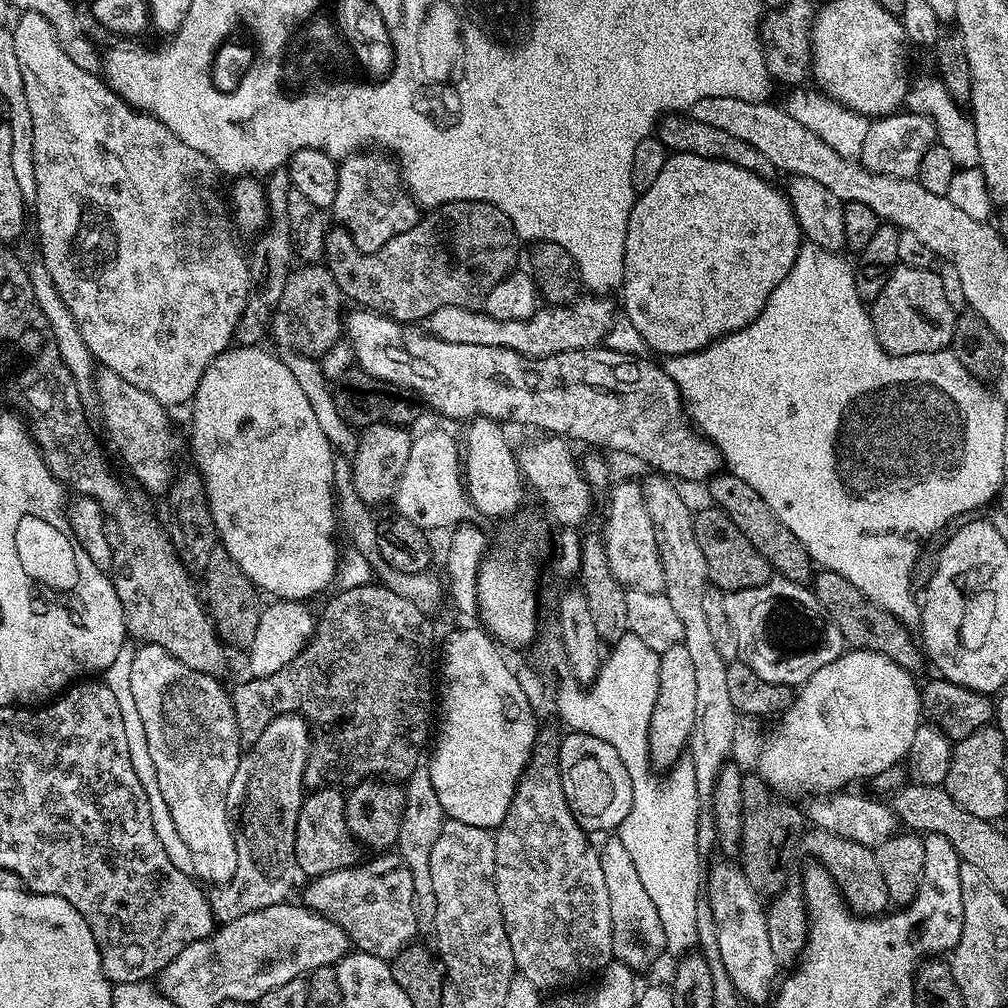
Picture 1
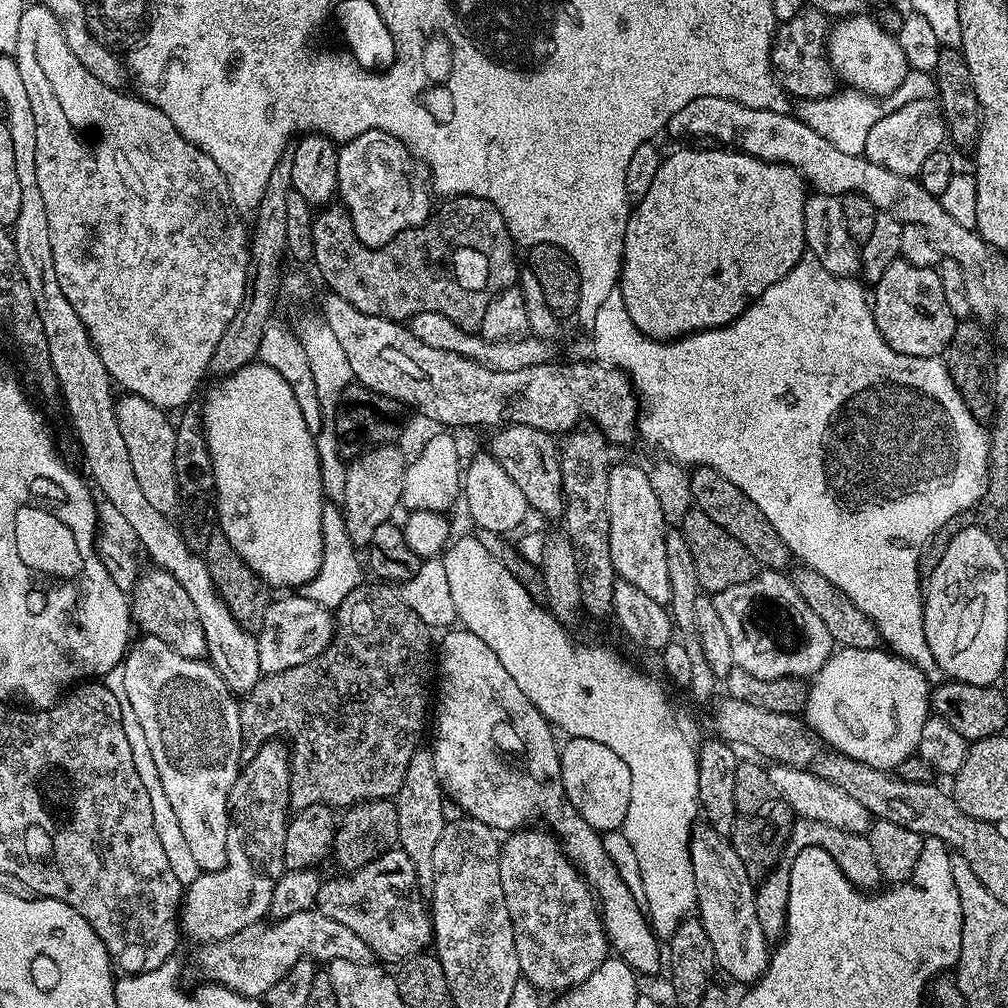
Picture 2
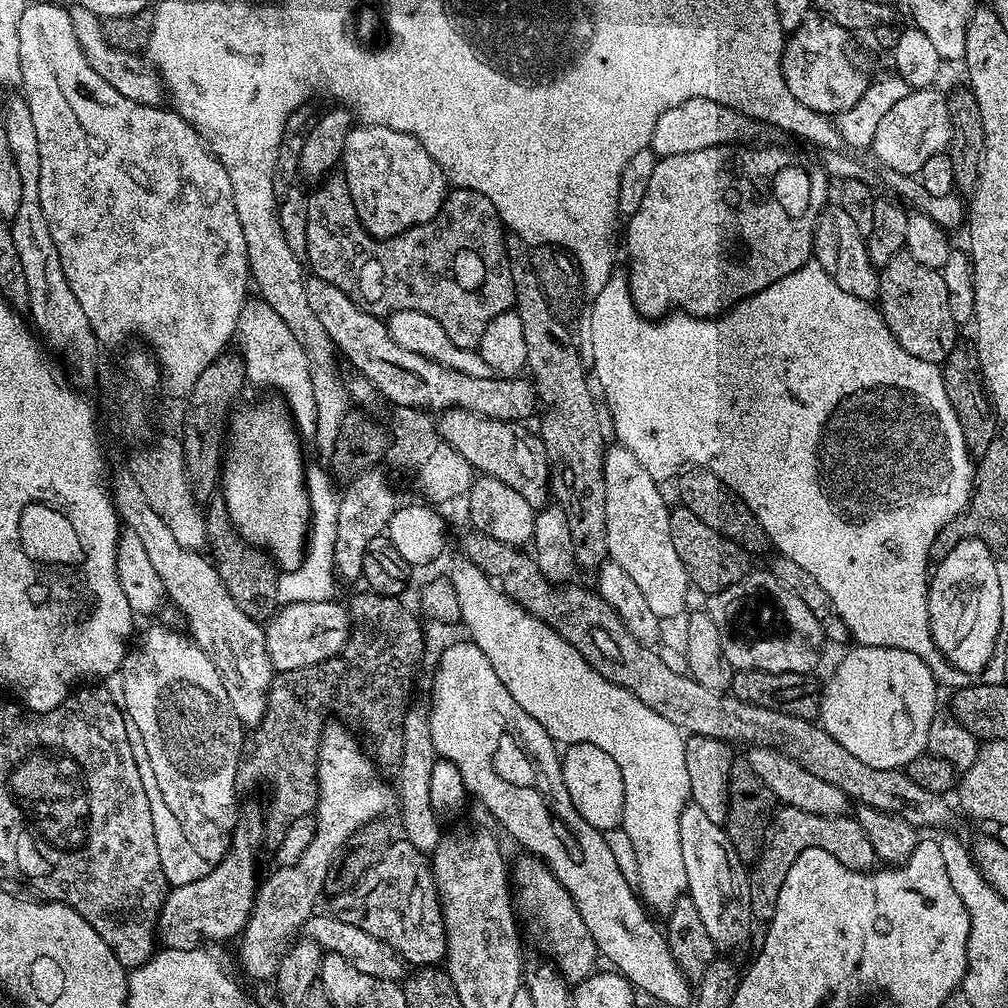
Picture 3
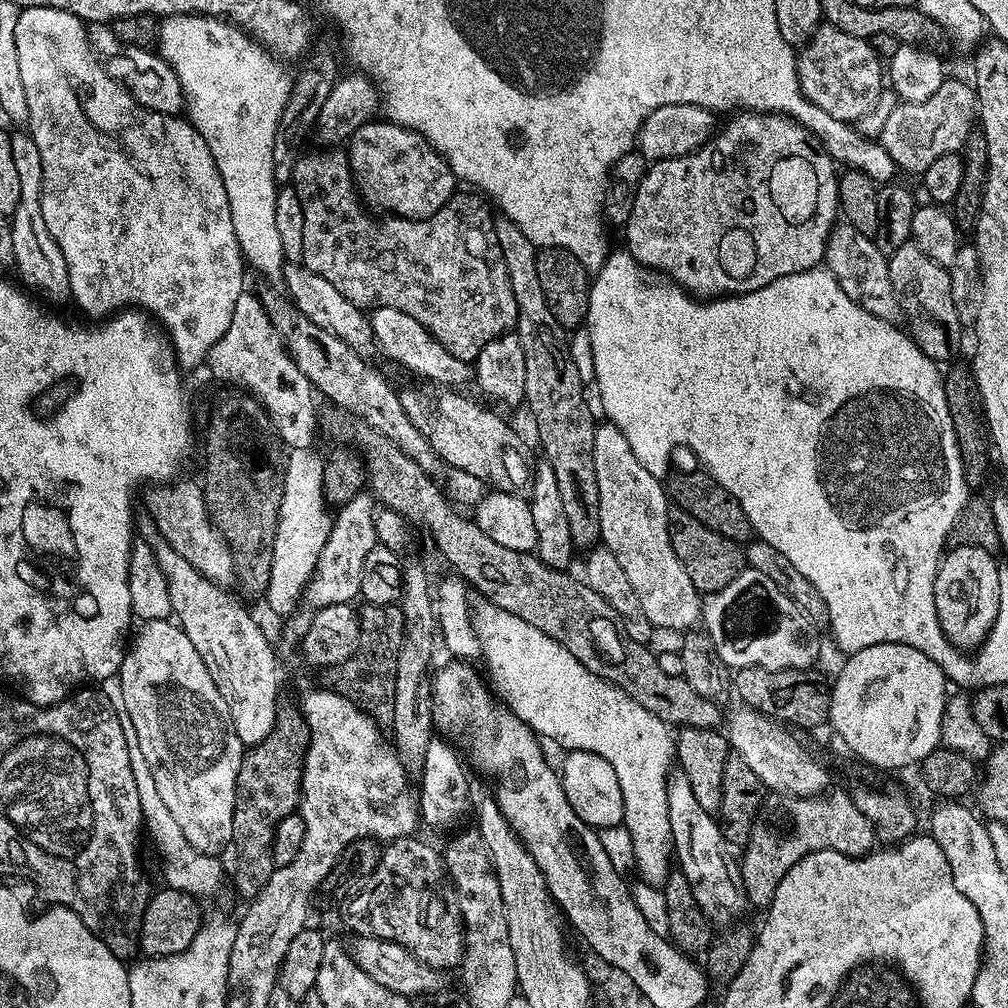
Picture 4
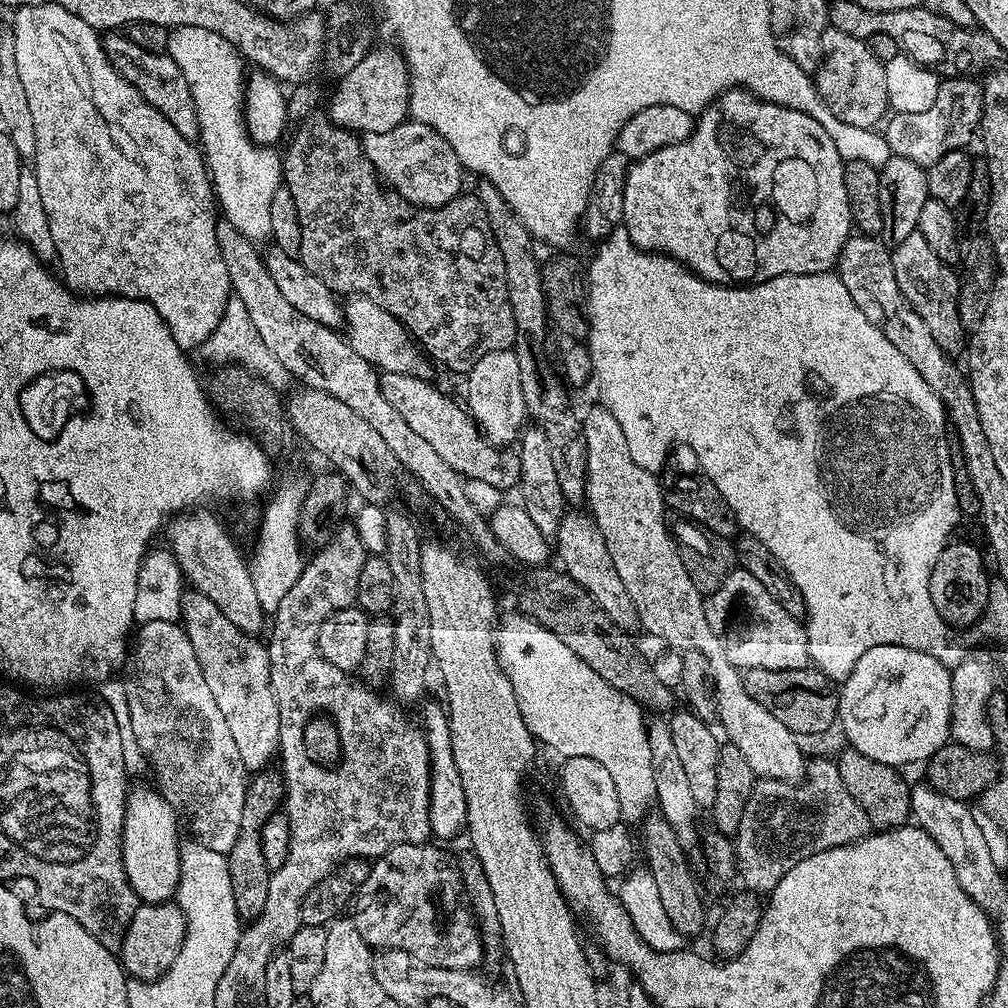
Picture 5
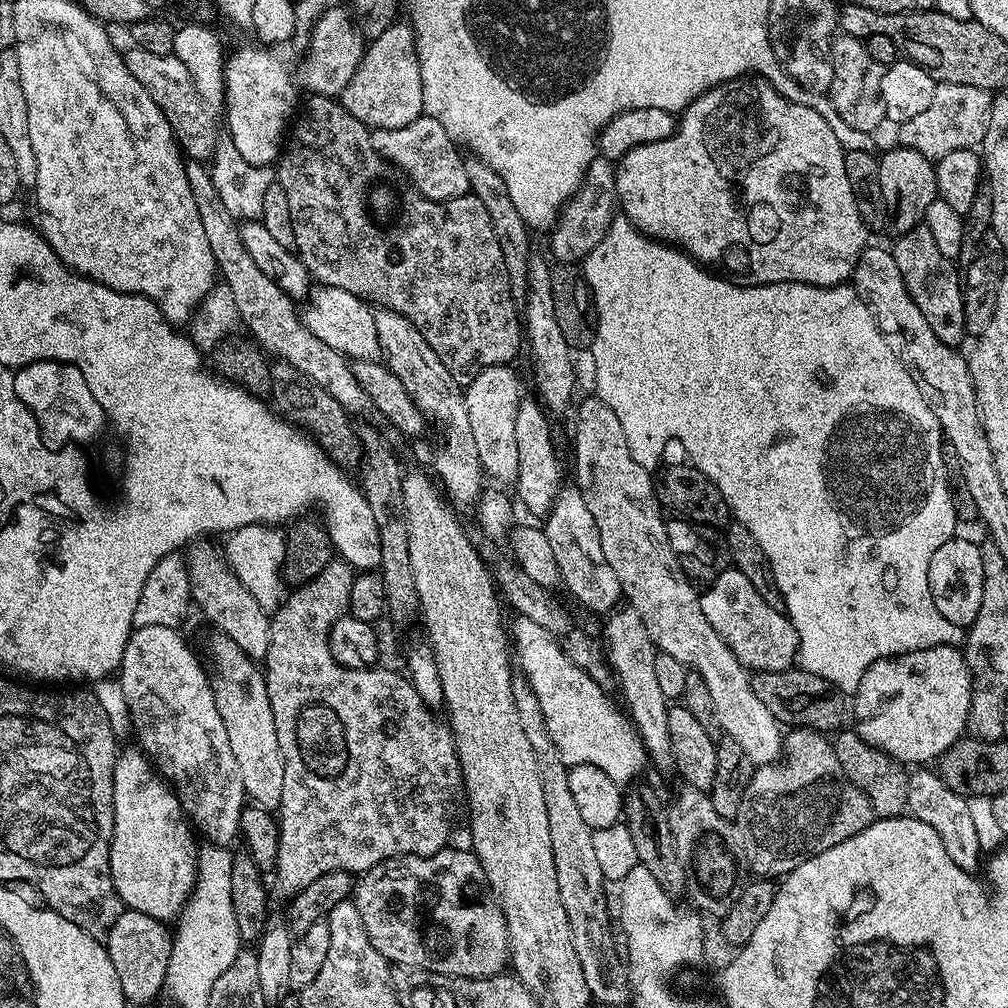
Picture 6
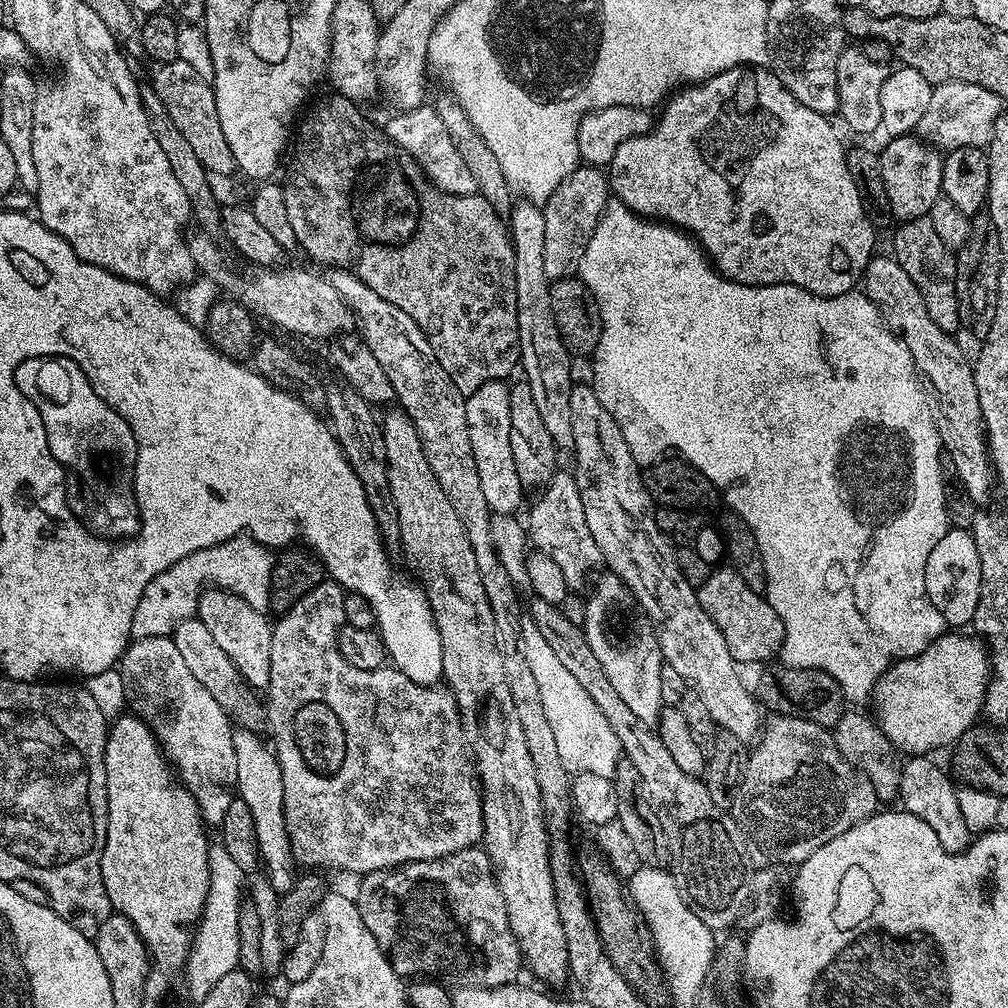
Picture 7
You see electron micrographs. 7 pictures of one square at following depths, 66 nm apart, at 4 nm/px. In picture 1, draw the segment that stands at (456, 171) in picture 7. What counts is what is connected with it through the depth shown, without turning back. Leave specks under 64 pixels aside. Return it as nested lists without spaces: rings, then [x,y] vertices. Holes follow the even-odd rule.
[[[361,150],[343,157],[339,166],[338,194],[334,194],[330,212],[334,220],[336,215],[335,223],[354,238],[358,250],[376,252],[386,246],[390,238],[410,230],[419,222],[421,209],[405,188],[399,167],[387,155],[376,150]]]

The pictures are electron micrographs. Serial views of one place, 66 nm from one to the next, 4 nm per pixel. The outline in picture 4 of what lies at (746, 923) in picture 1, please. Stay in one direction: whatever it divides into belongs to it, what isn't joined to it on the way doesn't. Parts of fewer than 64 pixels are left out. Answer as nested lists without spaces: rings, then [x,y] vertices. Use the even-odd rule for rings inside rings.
[[[679,766],[673,767],[668,774],[666,786],[666,806],[670,814],[670,834],[674,860],[678,870],[690,882],[694,890],[694,899],[702,906],[702,914],[716,926],[731,926],[741,919],[744,908],[749,907],[744,888],[740,884],[740,866],[728,851],[730,845],[720,829],[717,817],[702,810],[698,798],[694,798],[694,789]]]

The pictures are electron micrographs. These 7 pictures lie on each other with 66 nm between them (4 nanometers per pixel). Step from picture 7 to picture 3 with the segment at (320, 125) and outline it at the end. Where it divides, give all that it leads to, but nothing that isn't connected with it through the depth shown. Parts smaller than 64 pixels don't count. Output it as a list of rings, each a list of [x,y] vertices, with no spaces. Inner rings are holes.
[[[329,174],[313,188],[316,189],[307,193],[306,202],[307,267],[315,279],[338,286],[338,290],[342,290],[342,294],[350,297],[360,308],[377,314],[422,310],[422,314],[430,314],[430,318],[435,318],[442,330],[446,330],[450,342],[475,349],[488,323],[513,307],[516,295],[504,245],[506,229],[500,222],[494,202],[490,202],[486,194],[478,194],[469,188],[456,188],[445,196],[444,204],[430,222],[378,240],[362,226],[343,175]]]

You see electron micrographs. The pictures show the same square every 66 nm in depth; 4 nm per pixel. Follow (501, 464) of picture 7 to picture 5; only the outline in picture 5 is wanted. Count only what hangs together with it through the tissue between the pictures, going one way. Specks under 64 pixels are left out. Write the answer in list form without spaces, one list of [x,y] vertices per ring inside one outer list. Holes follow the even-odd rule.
[[[515,351],[495,352],[486,354],[486,358],[478,358],[478,362],[474,362],[474,366],[466,373],[466,380],[466,407],[484,437],[497,446],[515,445],[528,416],[526,398],[522,398],[522,374],[518,374]]]

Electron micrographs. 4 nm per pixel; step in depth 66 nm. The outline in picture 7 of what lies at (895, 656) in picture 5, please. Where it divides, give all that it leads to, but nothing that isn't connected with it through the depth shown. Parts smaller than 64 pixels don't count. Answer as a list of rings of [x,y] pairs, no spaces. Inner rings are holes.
[[[956,630],[937,635],[935,640],[928,643],[926,650],[922,650],[922,654],[898,660],[880,675],[876,690],[870,697],[870,704],[876,707],[874,719],[879,724],[882,734],[890,738],[892,745],[901,753],[922,756],[932,754],[935,748],[947,749],[955,745],[956,739],[967,728],[977,723],[984,706],[984,695],[988,689],[990,675],[988,654],[985,645],[975,635],[960,635],[964,634]]]

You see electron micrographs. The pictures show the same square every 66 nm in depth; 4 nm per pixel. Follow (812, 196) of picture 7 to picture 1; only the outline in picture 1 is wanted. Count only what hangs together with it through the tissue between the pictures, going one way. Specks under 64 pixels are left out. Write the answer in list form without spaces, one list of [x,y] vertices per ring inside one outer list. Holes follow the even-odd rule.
[[[672,152],[667,162],[662,166],[662,174],[658,174],[657,180],[650,185],[650,190],[639,193],[636,197],[636,205],[632,207],[630,222],[626,230],[626,254],[624,255],[624,312],[627,323],[638,330],[638,334],[644,340],[645,349],[653,348],[661,352],[664,358],[669,356],[681,356],[702,350],[706,345],[720,340],[729,332],[736,332],[744,328],[766,306],[770,294],[790,274],[790,270],[796,261],[796,255],[802,247],[802,233],[796,215],[792,213],[792,203],[788,201],[783,191],[776,189],[777,185],[771,180],[763,180],[755,172],[747,172],[742,166],[734,166],[725,160],[711,160],[702,158],[698,154],[686,154],[685,152]]]

